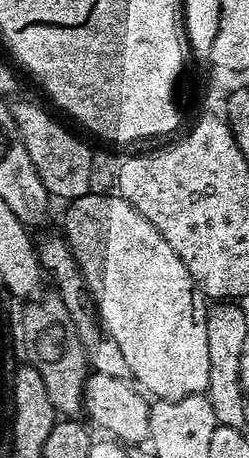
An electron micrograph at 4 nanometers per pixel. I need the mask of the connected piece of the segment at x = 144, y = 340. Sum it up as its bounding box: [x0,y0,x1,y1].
[62,192,208,401]

